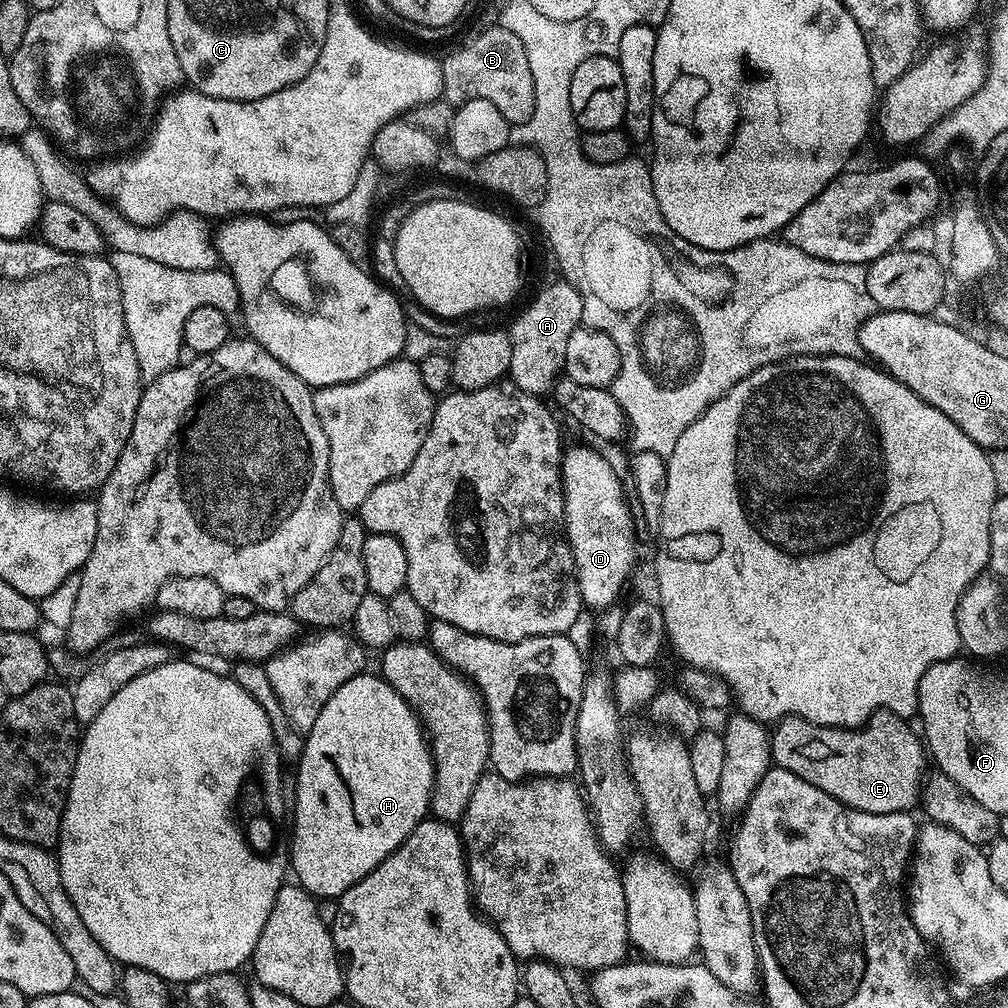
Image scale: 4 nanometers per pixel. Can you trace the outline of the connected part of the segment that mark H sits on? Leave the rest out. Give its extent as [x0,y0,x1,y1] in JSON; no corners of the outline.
[290,675,436,898]

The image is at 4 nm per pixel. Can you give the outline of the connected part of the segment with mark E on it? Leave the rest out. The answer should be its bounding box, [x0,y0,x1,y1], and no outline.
[771,708,926,814]

